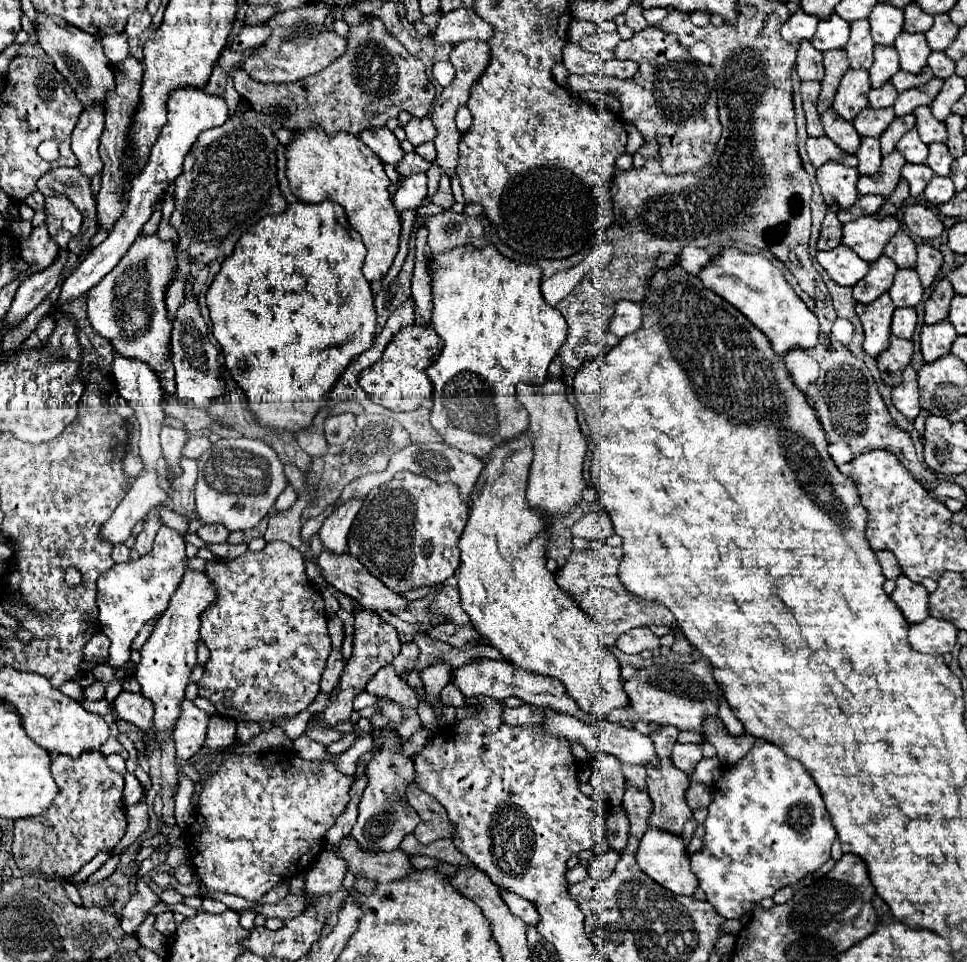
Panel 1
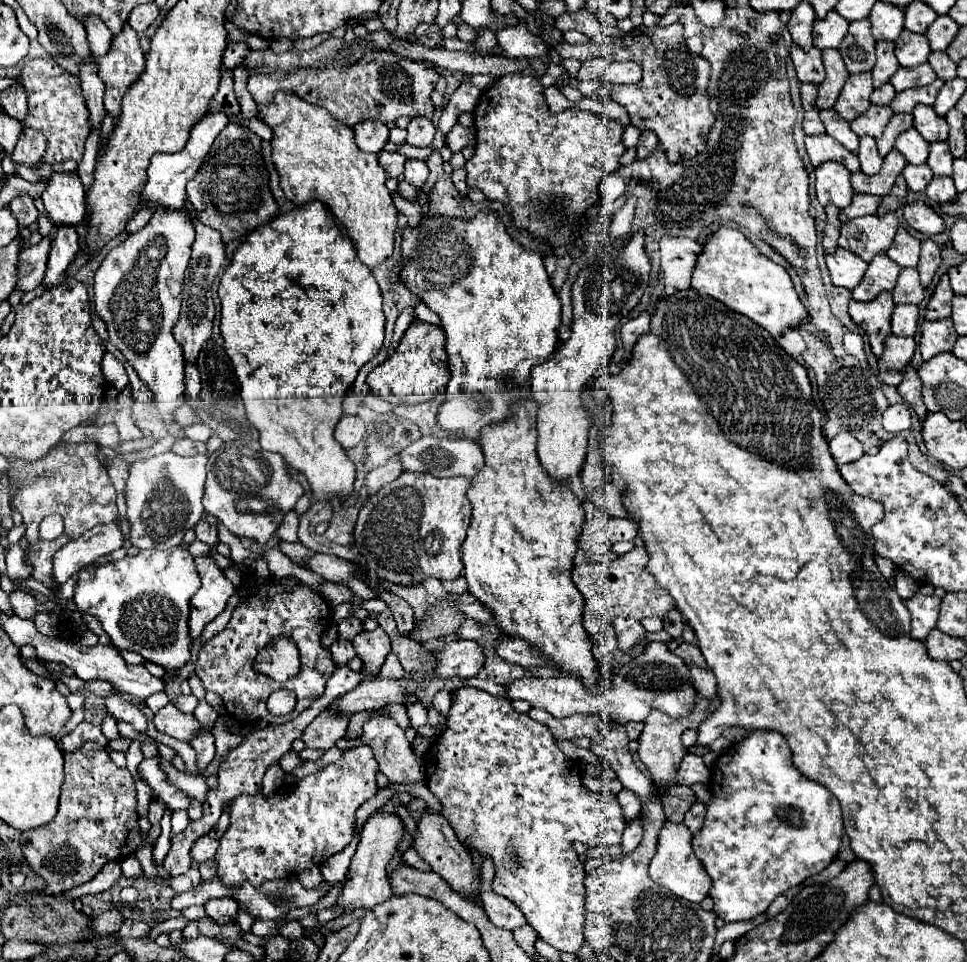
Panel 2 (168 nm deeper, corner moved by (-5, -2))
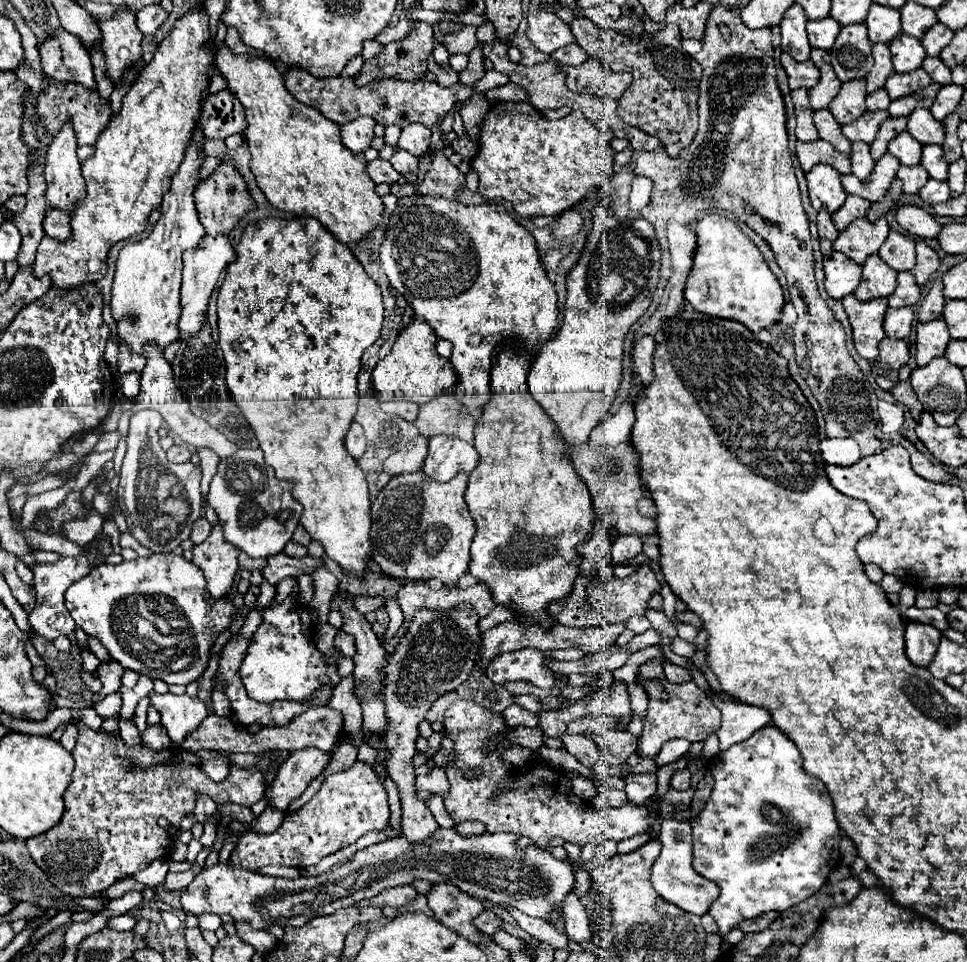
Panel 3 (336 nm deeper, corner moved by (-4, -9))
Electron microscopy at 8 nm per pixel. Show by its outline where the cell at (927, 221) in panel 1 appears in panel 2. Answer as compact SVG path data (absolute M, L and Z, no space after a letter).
M925 202L907 204L903 208L903 218L913 230L927 234L927 236L933 236L933 234L939 234L939 232L945 230L943 218L931 206L927 206Z

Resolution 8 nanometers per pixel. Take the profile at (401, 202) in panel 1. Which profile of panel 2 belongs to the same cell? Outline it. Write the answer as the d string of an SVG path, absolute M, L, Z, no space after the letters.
M407 160L405 162L405 180L421 188L429 176L429 168L423 160Z

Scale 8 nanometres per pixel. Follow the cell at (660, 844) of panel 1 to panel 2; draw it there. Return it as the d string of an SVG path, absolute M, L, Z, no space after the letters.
M667 820L659 834L657 854L653 856L653 860L649 864L649 876L653 882L671 890L677 896L681 896L689 902L701 902L709 894L711 878L705 872L705 868L701 866L701 862L697 860L697 856L693 854L691 838L693 838L693 834L689 832L689 828L685 824L675 824L675 822Z

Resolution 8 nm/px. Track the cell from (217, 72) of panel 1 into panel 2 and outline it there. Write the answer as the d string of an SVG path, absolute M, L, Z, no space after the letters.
M223 70L219 90L209 104L209 112L225 112L227 116L239 116L241 106L233 92L233 70Z

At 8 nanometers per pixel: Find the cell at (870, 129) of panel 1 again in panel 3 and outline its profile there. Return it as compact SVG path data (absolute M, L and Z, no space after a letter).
M866 111L858 121L848 123L842 127L844 135L850 141L864 141L864 143L872 143L880 125L888 119L888 111Z

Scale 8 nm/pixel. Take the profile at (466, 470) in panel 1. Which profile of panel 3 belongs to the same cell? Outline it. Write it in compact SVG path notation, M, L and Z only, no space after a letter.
M432 437L428 441L428 455L422 473L438 483L446 483L458 473L472 473L476 465L478 451L474 445L456 437Z

